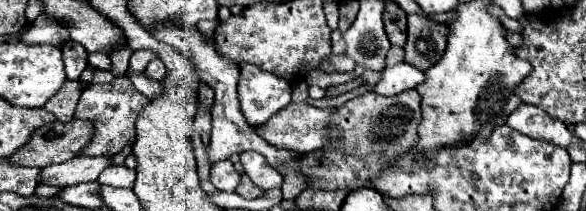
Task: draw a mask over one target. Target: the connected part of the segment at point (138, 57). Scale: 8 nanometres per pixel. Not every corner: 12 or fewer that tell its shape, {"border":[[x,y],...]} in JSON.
{"border":[[135,50],[129,72],[141,72],[155,58],[153,50]]}

